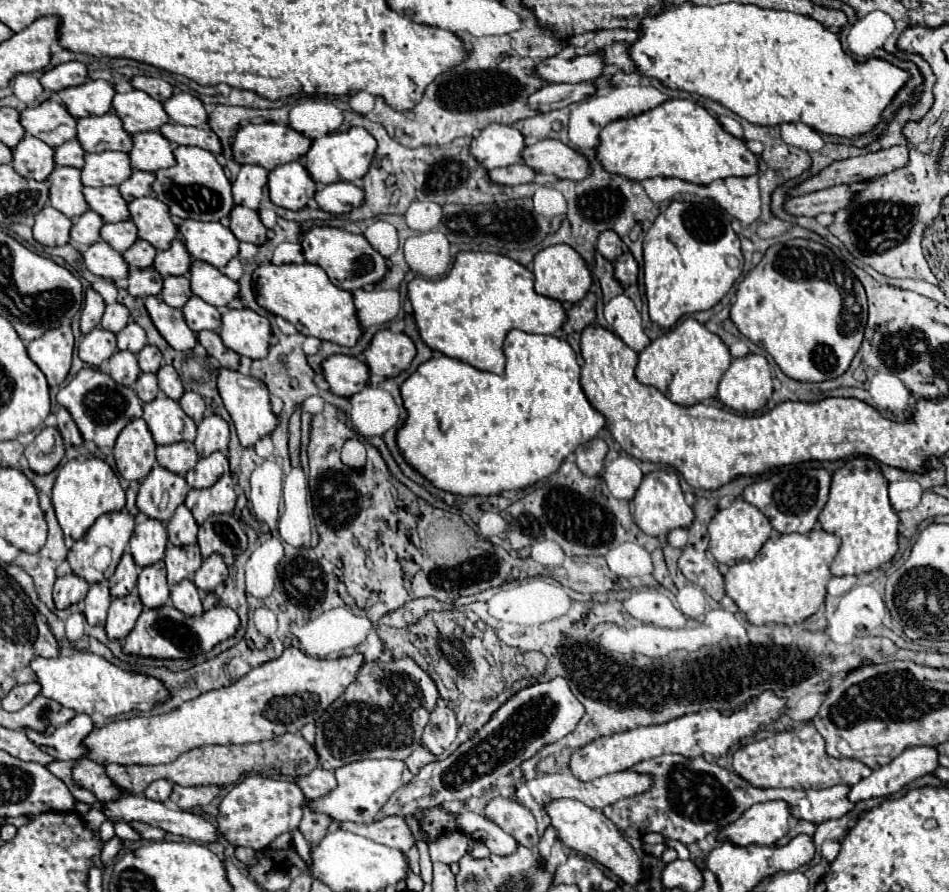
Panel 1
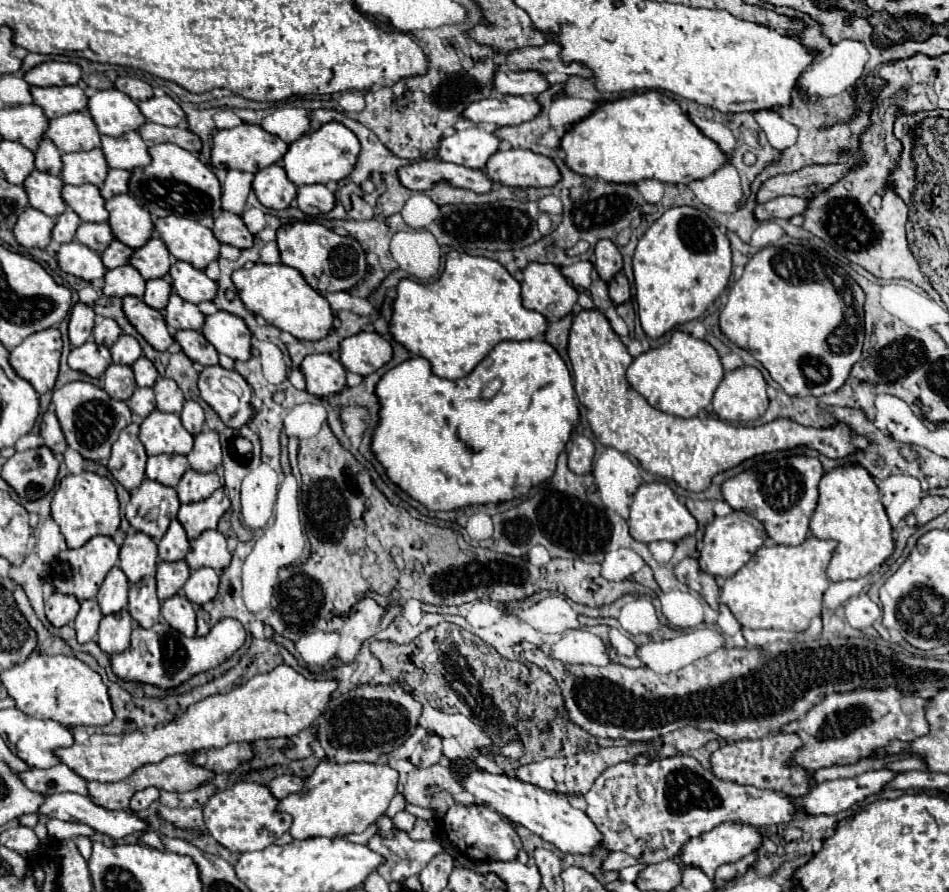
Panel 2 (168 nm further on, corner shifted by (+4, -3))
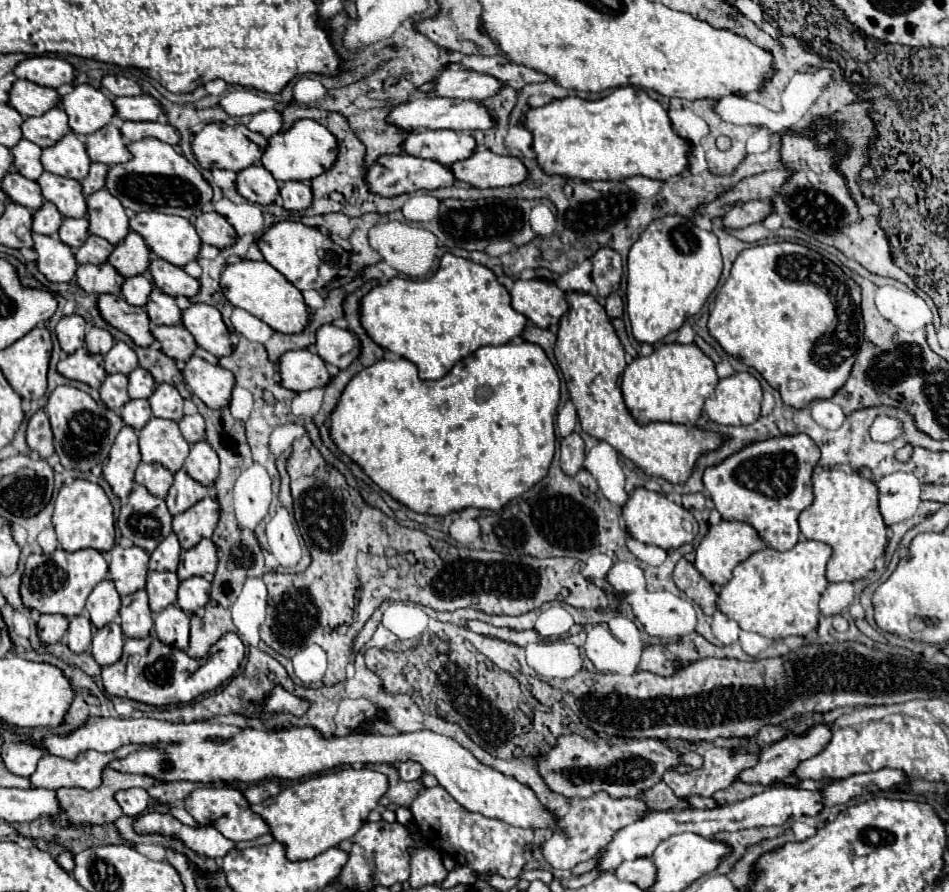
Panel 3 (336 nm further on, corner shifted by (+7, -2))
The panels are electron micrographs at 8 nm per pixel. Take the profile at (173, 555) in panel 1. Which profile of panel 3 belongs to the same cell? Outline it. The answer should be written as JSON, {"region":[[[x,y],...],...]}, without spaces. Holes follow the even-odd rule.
{"region":[[[150,571],[146,581],[146,593],[150,599],[150,609],[154,613],[162,611],[164,607],[172,605],[176,601],[180,579],[172,571]]]}

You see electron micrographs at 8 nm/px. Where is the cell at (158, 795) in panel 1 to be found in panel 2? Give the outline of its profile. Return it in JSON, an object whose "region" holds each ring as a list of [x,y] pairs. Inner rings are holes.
{"region":[[[145,788],[131,798],[131,810],[141,812],[141,810],[149,808],[155,800],[159,800],[159,790],[157,788]]]}

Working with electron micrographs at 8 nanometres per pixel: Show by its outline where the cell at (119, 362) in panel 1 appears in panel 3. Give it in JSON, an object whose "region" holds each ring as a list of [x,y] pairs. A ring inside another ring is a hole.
{"region":[[[108,373],[102,387],[100,397],[106,403],[106,407],[120,411],[128,401],[128,377],[124,373]]]}

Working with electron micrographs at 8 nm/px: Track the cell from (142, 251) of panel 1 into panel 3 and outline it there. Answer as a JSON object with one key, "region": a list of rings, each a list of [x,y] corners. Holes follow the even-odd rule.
{"region":[[[90,235],[90,239],[76,251],[78,263],[92,263],[92,265],[102,265],[108,261],[110,253],[114,251],[114,245],[110,245],[106,239]]]}

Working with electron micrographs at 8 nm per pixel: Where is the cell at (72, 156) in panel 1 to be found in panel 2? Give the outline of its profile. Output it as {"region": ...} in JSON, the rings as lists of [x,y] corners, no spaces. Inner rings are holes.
{"region":[[[43,138],[41,144],[35,150],[35,170],[59,176],[61,168],[63,168],[63,164],[61,164],[61,152],[57,150],[57,146],[51,140]]]}

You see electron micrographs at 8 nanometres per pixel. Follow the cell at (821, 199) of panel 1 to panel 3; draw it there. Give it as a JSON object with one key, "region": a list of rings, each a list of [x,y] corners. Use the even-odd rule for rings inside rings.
{"region":[[[750,201],[744,205],[734,207],[730,213],[724,215],[724,225],[728,229],[740,229],[748,227],[752,223],[760,223],[764,217],[768,217],[774,211],[770,201]]]}

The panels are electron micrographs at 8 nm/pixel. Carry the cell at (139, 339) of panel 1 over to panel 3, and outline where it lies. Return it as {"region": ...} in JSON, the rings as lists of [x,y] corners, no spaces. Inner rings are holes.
{"region":[[[116,341],[114,347],[106,353],[106,373],[124,373],[128,375],[138,367],[138,357],[132,347],[128,347],[124,341]]]}

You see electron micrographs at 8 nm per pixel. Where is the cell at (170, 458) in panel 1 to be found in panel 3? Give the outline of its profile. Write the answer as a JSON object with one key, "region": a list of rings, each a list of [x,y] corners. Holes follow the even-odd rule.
{"region":[[[140,463],[136,469],[136,483],[144,485],[152,495],[166,497],[172,481],[174,473],[160,463]]]}

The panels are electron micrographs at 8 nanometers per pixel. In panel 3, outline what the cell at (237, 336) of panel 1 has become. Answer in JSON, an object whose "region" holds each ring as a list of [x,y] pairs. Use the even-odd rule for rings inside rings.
{"region":[[[194,303],[190,309],[182,311],[182,323],[194,335],[198,347],[210,351],[212,355],[226,357],[234,351],[230,331],[216,307]]]}

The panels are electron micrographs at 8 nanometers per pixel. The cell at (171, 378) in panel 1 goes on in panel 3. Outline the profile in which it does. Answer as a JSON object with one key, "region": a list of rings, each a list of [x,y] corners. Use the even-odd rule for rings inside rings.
{"region":[[[160,383],[156,385],[154,393],[148,397],[150,407],[154,417],[162,417],[162,419],[172,419],[172,421],[180,421],[182,419],[182,403],[184,399],[180,397],[178,389],[174,385],[168,383]]]}

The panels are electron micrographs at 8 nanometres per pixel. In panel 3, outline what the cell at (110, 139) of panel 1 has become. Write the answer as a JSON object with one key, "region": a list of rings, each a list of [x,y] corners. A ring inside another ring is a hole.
{"region":[[[60,107],[50,109],[46,115],[40,117],[28,117],[22,125],[22,135],[24,139],[44,147],[52,147],[58,143],[64,135],[70,135],[70,125],[68,125],[68,115]]]}

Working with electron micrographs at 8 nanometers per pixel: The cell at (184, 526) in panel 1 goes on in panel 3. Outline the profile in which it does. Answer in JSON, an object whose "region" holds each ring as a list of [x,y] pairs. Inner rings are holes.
{"region":[[[172,531],[150,555],[150,571],[176,571],[180,551],[182,547],[178,535]]]}

